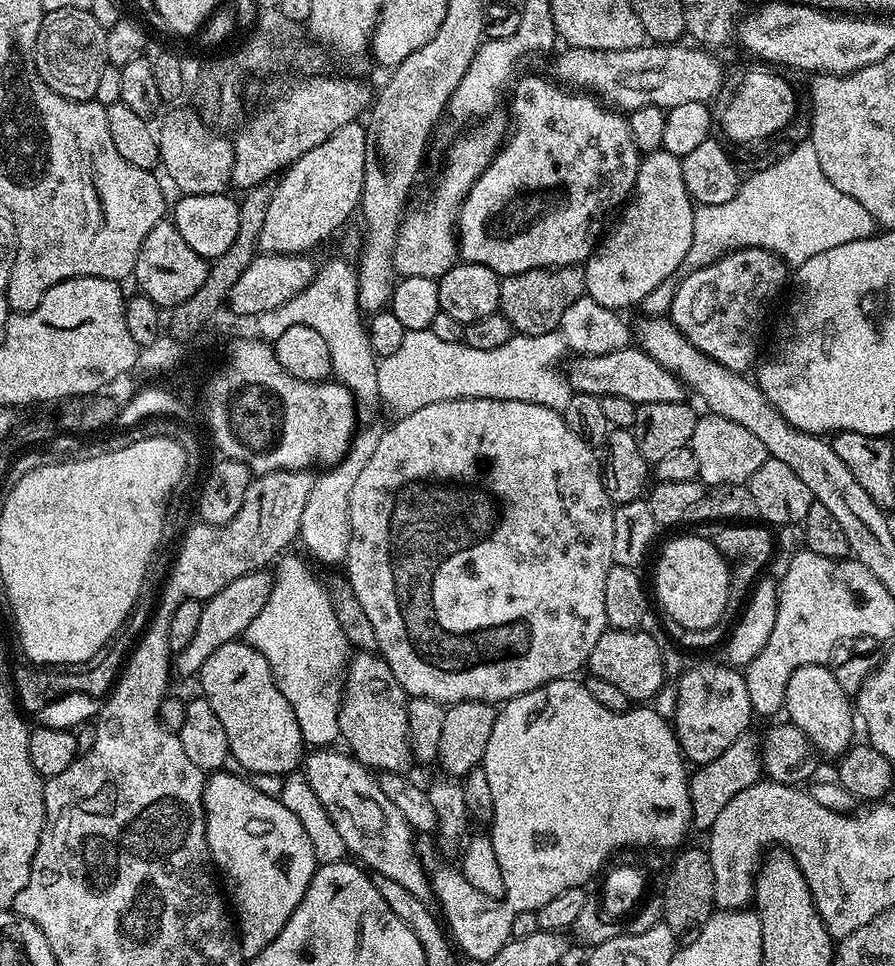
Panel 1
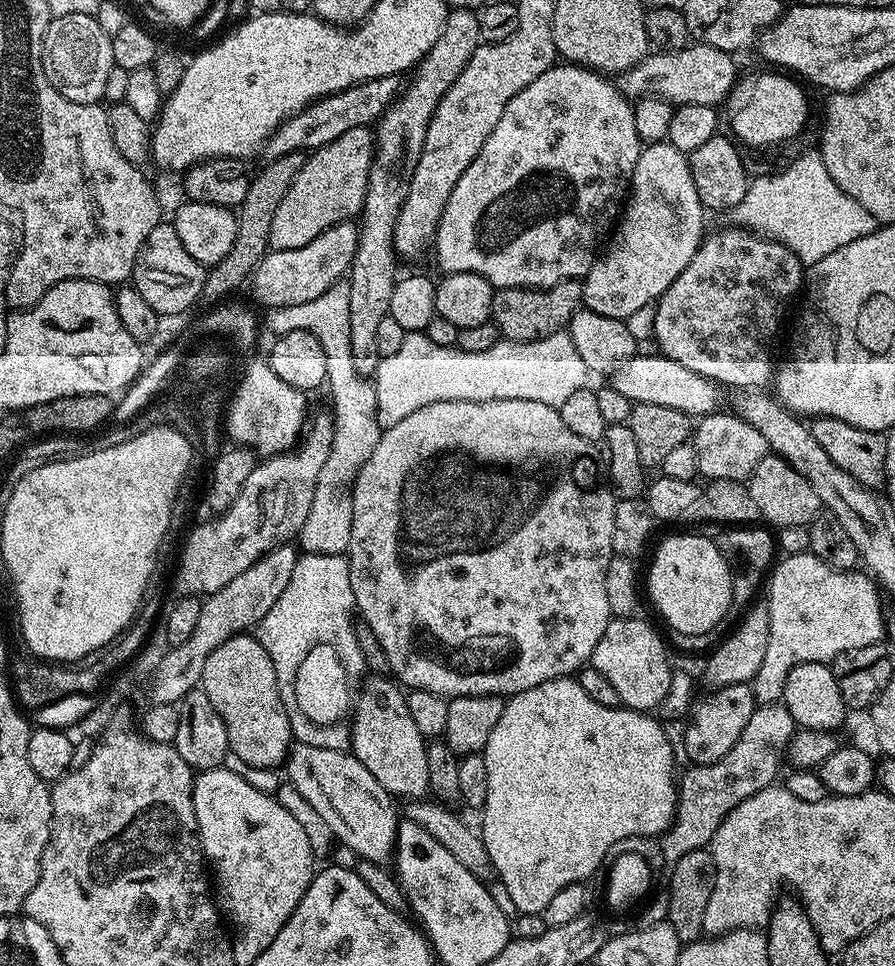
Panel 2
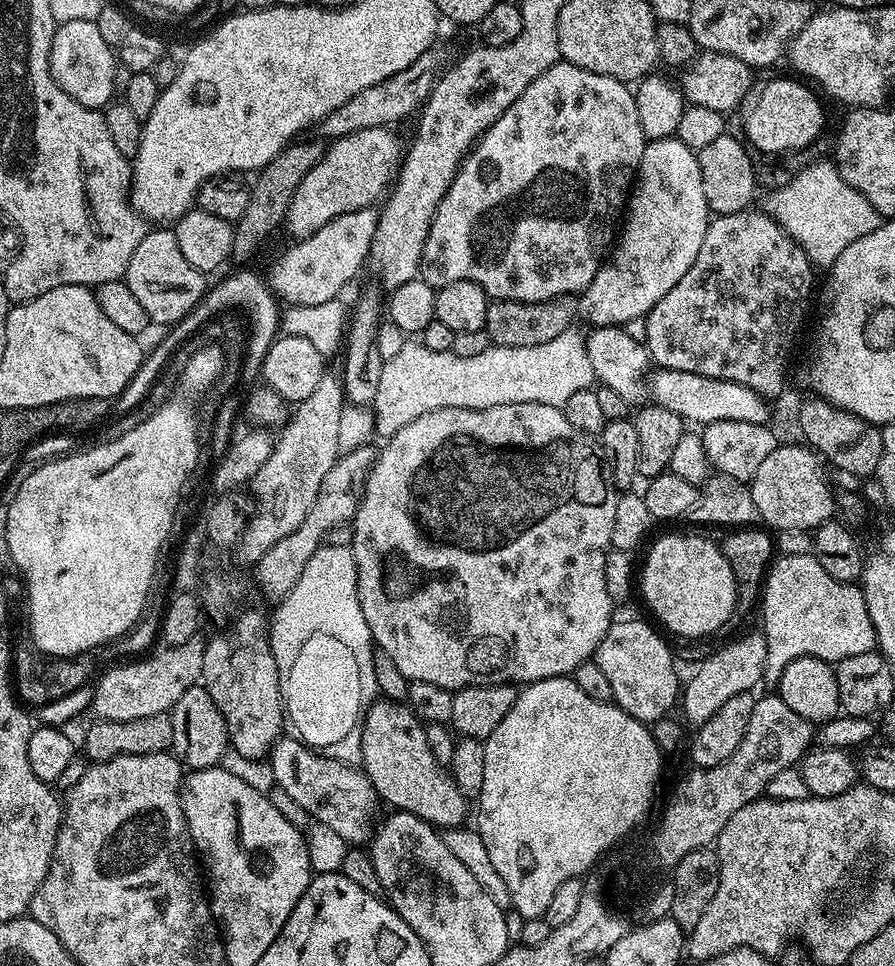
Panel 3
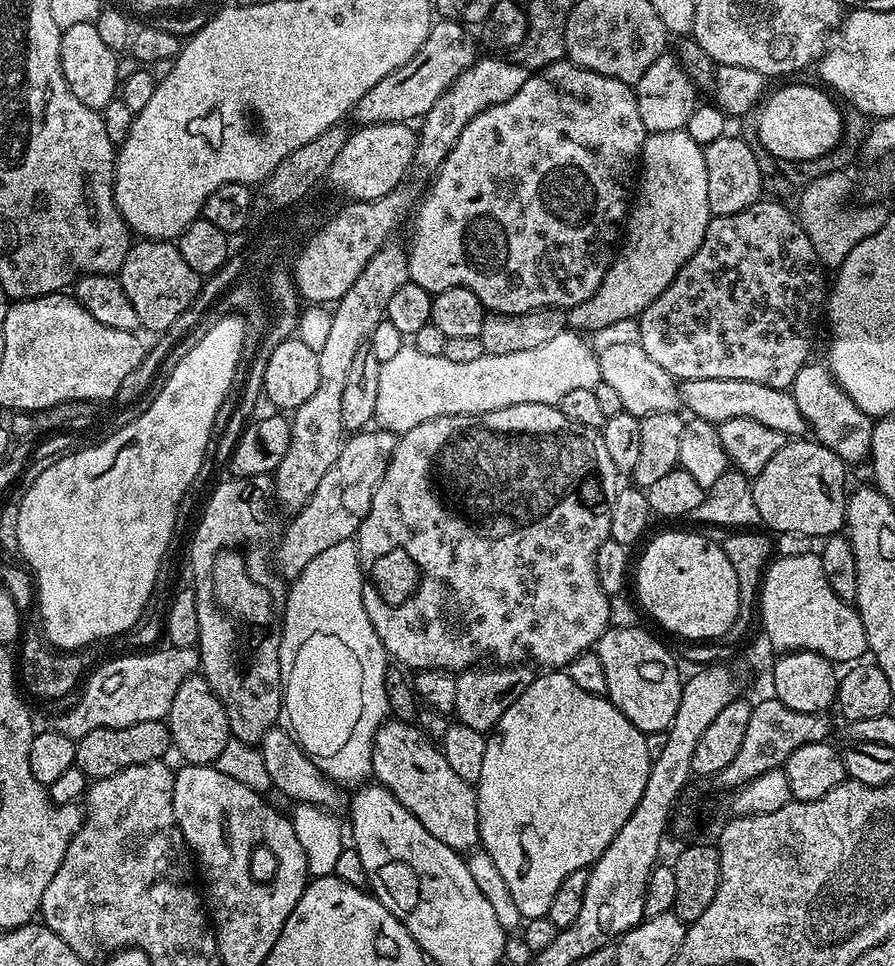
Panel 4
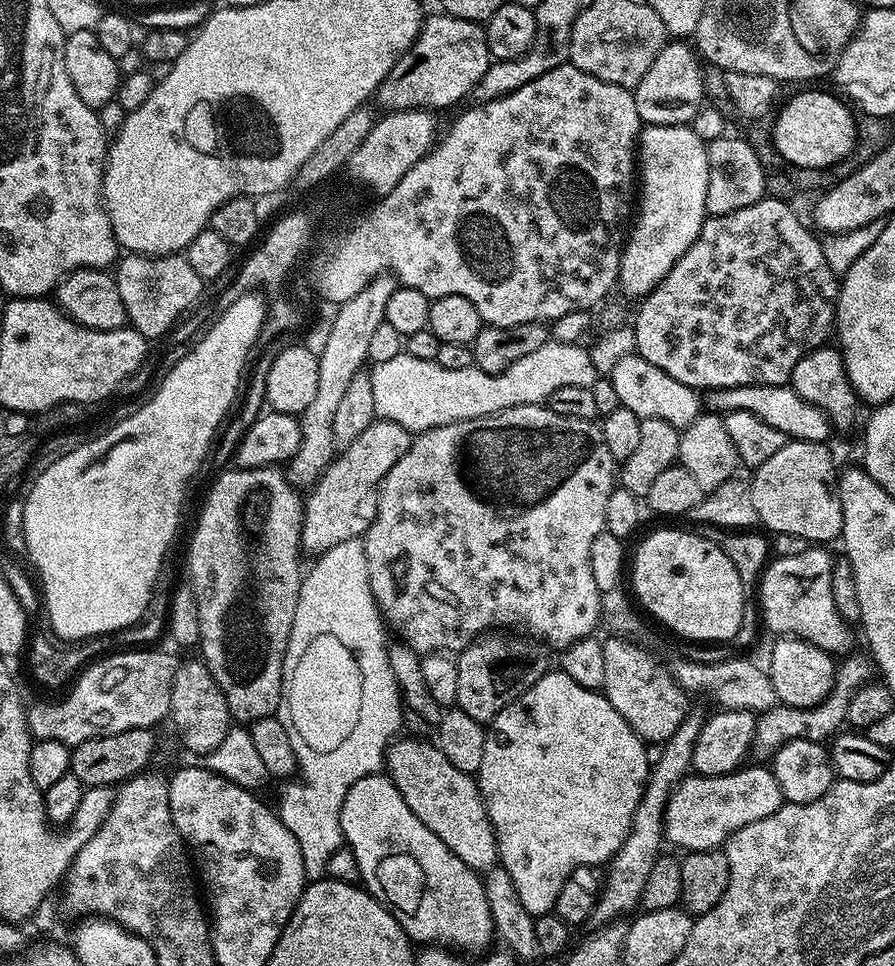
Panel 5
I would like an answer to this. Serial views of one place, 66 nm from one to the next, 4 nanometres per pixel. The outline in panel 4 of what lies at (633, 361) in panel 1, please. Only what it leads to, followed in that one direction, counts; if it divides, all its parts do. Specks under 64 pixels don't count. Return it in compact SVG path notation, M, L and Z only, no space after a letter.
M694 378L683 381L678 391L681 405L688 407L692 416L717 426L730 418L754 418L754 422L778 430L785 438L800 438L808 432L806 418L802 418L791 391L782 388L746 382L746 378Z

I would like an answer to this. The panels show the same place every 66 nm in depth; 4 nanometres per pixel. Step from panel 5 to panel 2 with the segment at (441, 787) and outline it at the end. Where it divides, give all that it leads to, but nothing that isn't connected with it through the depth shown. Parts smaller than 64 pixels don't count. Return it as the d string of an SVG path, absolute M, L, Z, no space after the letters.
M372 674L363 681L362 691L354 700L350 731L351 753L374 774L391 797L424 798L429 795L426 738L418 726L414 726L405 689L395 679L384 674Z

